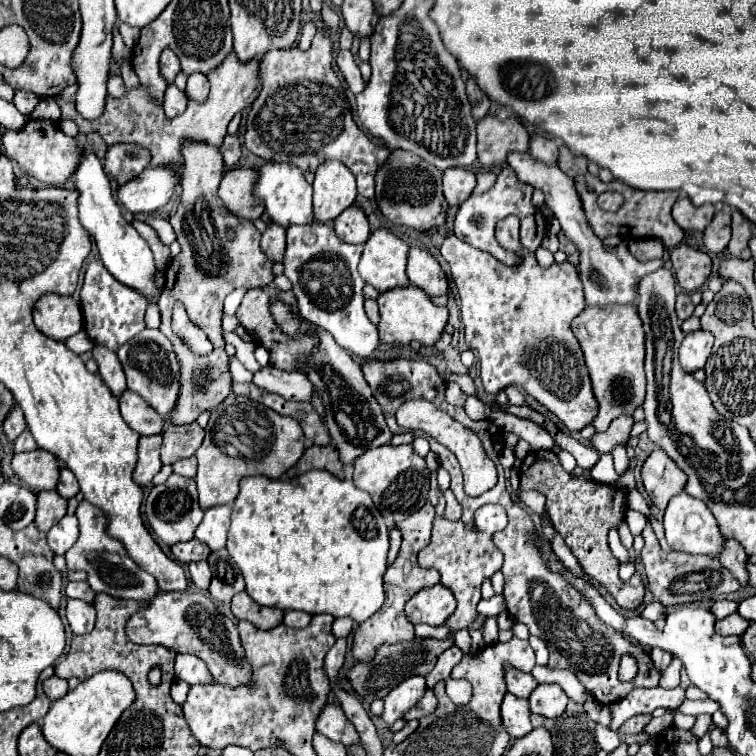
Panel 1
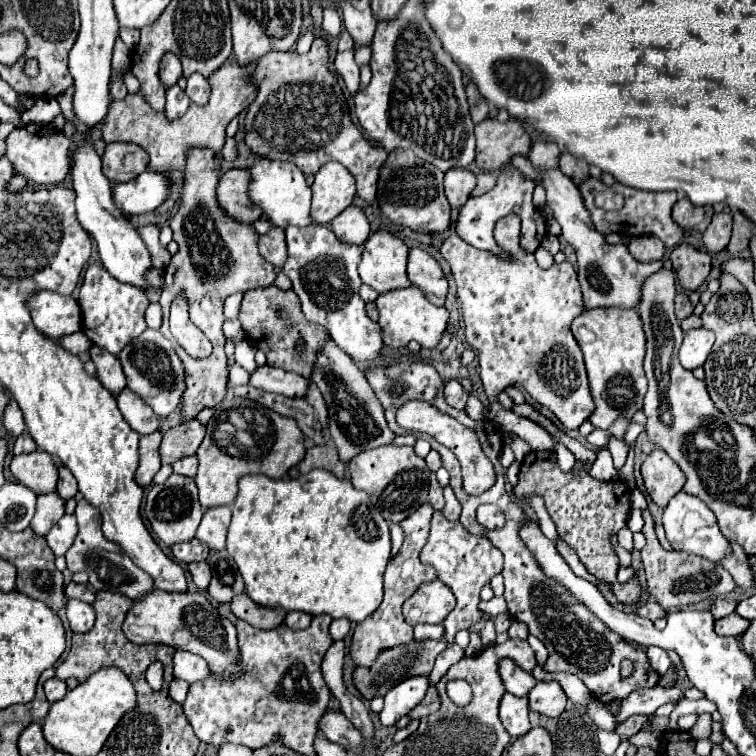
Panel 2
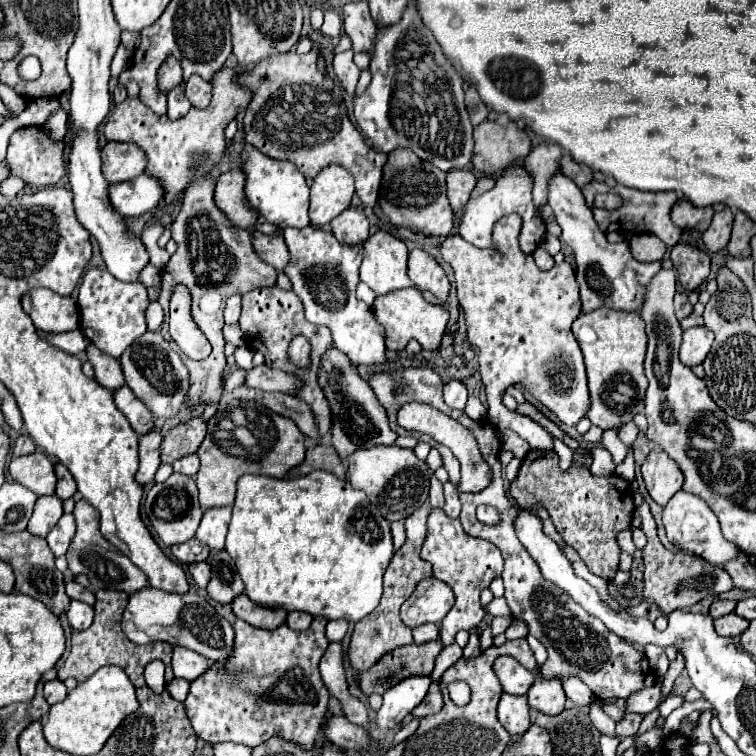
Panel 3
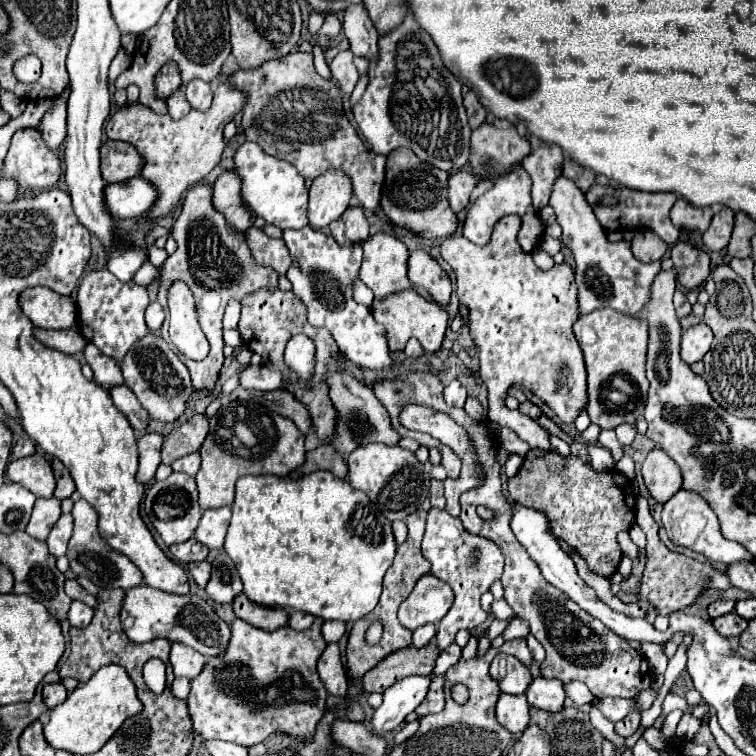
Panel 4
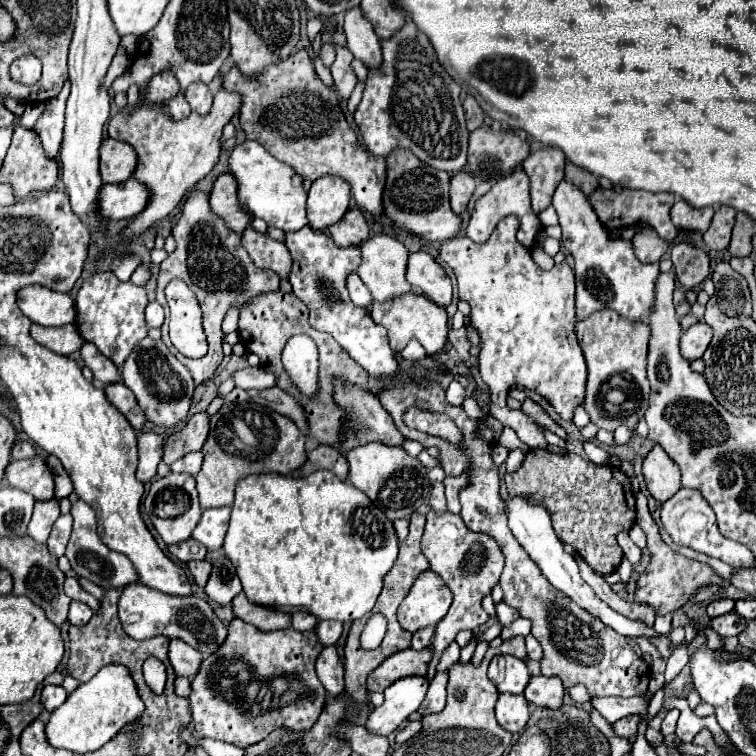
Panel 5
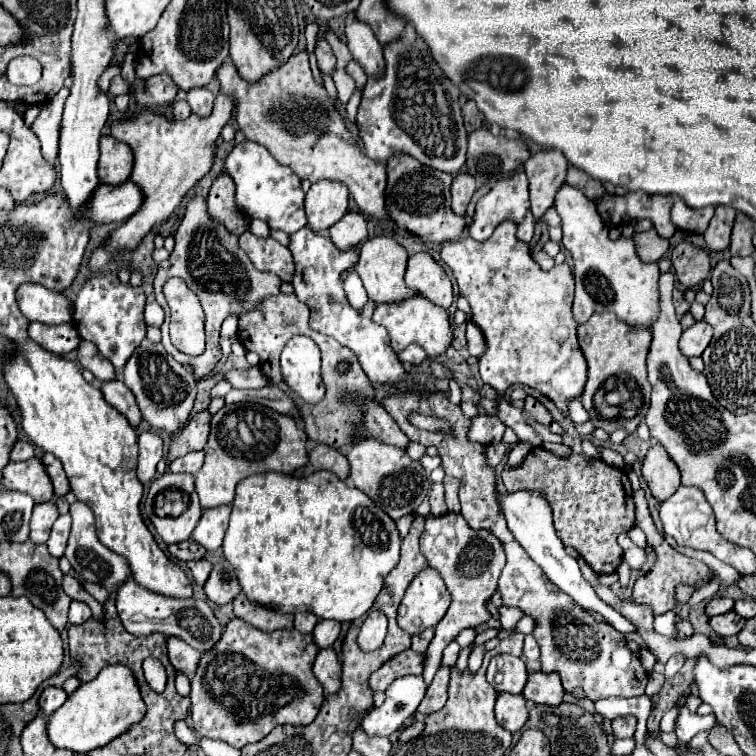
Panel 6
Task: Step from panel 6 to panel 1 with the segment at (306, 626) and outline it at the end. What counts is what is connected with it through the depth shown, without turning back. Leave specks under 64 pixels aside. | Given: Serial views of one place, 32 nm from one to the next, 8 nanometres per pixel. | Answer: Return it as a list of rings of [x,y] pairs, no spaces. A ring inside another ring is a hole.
[[[288,610],[284,616],[284,624],[290,628],[306,628],[310,624],[312,616],[308,612],[300,612],[300,610]]]

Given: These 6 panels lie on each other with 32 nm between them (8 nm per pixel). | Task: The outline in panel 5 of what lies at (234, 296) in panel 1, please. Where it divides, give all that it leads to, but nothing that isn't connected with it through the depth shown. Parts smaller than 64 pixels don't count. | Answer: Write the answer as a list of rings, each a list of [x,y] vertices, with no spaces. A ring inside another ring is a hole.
[[[232,308],[226,316],[226,322],[222,324],[222,332],[230,334],[230,332],[236,332],[236,328],[238,328],[238,308]]]

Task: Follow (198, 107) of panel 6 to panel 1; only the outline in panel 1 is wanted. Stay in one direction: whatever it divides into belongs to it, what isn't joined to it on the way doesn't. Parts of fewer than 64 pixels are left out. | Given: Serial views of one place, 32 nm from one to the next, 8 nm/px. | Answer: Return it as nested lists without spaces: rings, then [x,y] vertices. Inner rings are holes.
[[[200,72],[188,76],[188,86],[186,86],[186,94],[190,100],[194,102],[204,102],[208,98],[208,92],[210,92],[210,84],[208,84],[208,78]]]

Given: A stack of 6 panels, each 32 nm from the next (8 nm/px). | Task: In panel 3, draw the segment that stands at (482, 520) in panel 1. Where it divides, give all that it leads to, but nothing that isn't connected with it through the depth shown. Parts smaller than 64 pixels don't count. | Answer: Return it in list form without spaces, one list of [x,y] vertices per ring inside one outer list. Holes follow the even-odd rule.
[[[480,505],[477,508],[477,518],[480,522],[488,525],[500,522],[499,512],[492,506]],[[434,508],[428,516],[428,534],[422,544],[422,558],[432,564],[434,578],[446,582],[456,594],[456,604],[440,622],[440,636],[438,636],[442,646],[450,646],[458,630],[462,628],[472,630],[486,618],[486,612],[480,606],[480,594],[484,588],[490,586],[494,578],[502,574],[504,558],[492,542],[466,534],[460,520],[446,516],[446,512],[440,508]]]

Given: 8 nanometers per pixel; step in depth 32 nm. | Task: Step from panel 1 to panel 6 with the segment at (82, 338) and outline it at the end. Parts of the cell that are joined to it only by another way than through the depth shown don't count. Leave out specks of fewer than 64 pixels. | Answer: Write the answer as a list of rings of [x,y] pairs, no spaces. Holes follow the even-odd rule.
[[[30,322],[28,334],[36,344],[40,344],[42,348],[54,354],[68,354],[76,350],[80,344],[80,336],[72,322],[62,324],[62,326],[46,326],[38,322]]]

